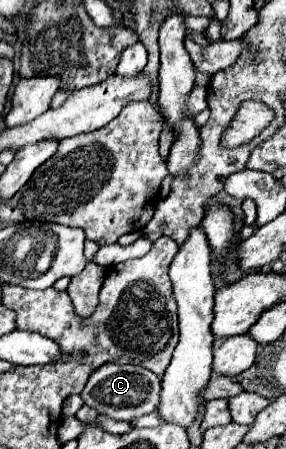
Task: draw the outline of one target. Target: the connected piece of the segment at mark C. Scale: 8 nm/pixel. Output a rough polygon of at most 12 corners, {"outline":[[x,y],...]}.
{"outline":[[102,364],[80,396],[112,420],[156,412],[160,376]]}

